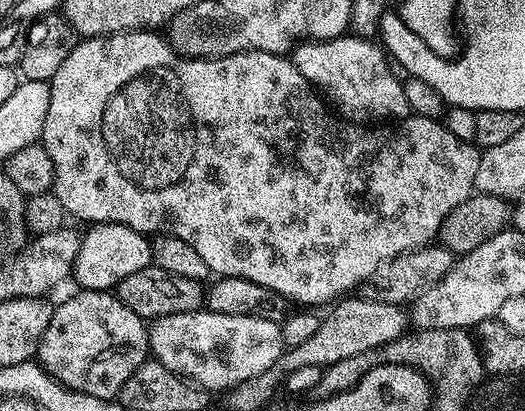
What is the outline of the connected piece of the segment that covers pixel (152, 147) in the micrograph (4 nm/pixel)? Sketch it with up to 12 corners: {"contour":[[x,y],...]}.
{"contour":[[78,40],[40,144],[70,218],[336,303],[440,234],[481,149],[342,119],[288,56]]}

